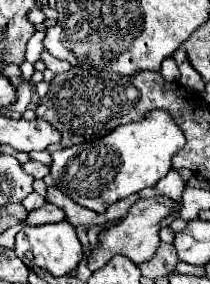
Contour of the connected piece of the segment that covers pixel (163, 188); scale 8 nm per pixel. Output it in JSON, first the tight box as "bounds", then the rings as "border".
{"bounds":[138,169,186,201],"border":[[[172,169],[172,171],[170,171],[166,177],[162,177],[162,179],[152,187],[152,189],[144,189],[144,191],[140,191],[138,195],[140,195],[140,197],[166,195],[166,197],[170,197],[172,201],[180,201],[184,187],[186,187],[186,183],[184,183],[182,177],[178,175],[178,171]]]}

